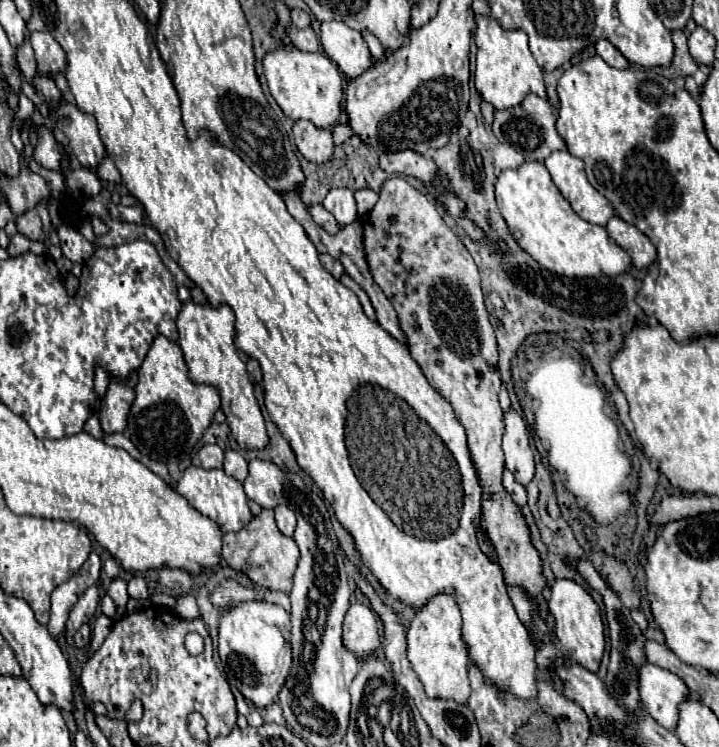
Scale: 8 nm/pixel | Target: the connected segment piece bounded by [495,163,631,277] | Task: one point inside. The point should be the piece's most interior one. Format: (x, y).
(542, 222)

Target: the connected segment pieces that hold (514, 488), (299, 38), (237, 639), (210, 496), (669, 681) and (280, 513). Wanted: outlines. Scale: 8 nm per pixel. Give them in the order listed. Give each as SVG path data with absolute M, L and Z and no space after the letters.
M505 471L505 473L503 473L503 485L505 485L505 489L511 493L513 501L515 501L519 507L523 507L523 505L527 503L527 491L525 491L525 487L523 487L521 483L515 481L515 477L513 477L511 471Z
M291 27L289 29L289 35L293 39L293 43L301 49L301 51L317 51L319 49L319 39L317 39L317 33L307 27L307 29L295 29Z
M245 601L231 607L219 625L219 655L225 675L245 699L257 707L269 707L291 671L291 621L289 613L275 603Z
M187 467L183 477L179 479L177 483L177 491L189 501L189 505L193 509L197 509L199 513L203 513L205 517L213 519L215 523L221 525L223 533L229 533L229 531L241 531L251 519L251 511L249 511L249 505L247 505L247 495L243 491L243 483L239 483L237 479L225 475L223 469L211 469L211 471L205 471L201 467Z
M645 663L639 675L639 691L649 715L665 729L675 731L679 723L679 705L689 699L689 689L683 679L663 667Z
M287 505L275 507L275 521L277 521L277 527L279 527L279 531L283 535L293 537L293 531L295 531L295 513Z

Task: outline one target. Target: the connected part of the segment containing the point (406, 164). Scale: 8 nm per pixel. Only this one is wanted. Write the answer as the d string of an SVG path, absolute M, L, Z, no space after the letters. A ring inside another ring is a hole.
M395 151L395 153L381 153L379 157L381 167L387 173L395 175L411 175L423 181L427 187L437 179L437 165L433 159L419 155L417 151Z

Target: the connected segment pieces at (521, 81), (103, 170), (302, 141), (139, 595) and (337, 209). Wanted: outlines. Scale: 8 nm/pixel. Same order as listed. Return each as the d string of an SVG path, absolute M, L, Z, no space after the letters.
M477 15L477 29L473 33L477 45L477 69L475 69L475 87L479 95L491 103L495 109L509 109L519 105L527 93L537 93L539 97L547 97L543 85L543 71L535 63L535 57L529 51L527 33L513 29L503 29L493 17Z
M105 155L105 159L99 163L97 175L103 181L113 181L113 183L119 181L119 171L117 171L117 167L115 167L115 163L113 163L113 159L109 155Z
M295 121L293 125L295 145L303 157L311 163L325 163L333 155L331 131L317 129L311 121Z
M133 575L127 585L129 585L129 595L131 595L133 599L147 599L147 597L149 597L149 593L147 593L147 583L145 583L143 577Z
M331 189L323 201L323 207L339 221L339 225L349 225L357 217L357 205L351 189Z

